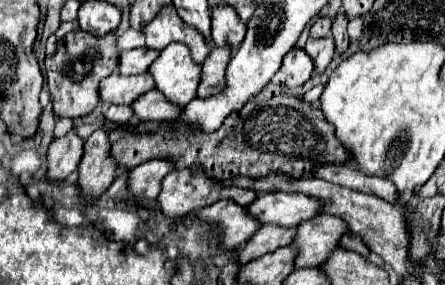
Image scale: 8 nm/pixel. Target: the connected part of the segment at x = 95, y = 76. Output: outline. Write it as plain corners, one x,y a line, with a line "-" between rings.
86,31
68,33
64,39
58,41
58,51
52,59
46,61
46,75
48,79
60,79
60,103
54,105
54,113
64,119
76,119
88,115
100,101
98,97
98,83
112,75
118,67
118,51
114,43
114,35
106,35
102,39
94,39
94,35

